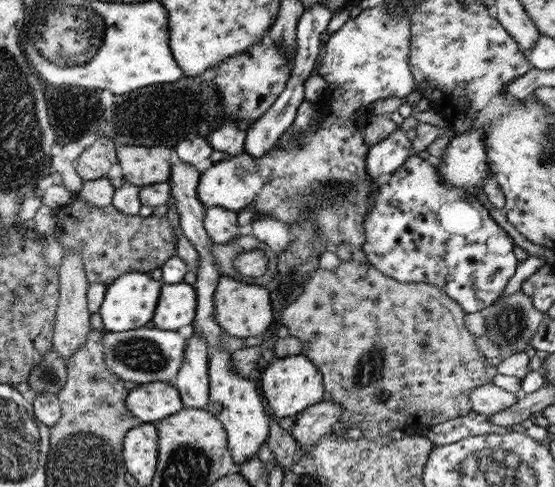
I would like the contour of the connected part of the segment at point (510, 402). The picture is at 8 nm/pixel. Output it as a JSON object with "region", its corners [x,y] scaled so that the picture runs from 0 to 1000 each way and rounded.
{"region":[[[888,786],[854,795],[843,819],[849,842],[858,844],[865,856],[905,846],[933,828],[928,809]]]}

